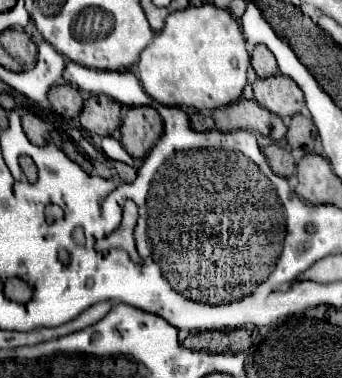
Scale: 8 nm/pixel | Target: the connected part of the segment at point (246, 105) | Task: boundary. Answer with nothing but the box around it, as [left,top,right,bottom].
[190,99,286,141]

